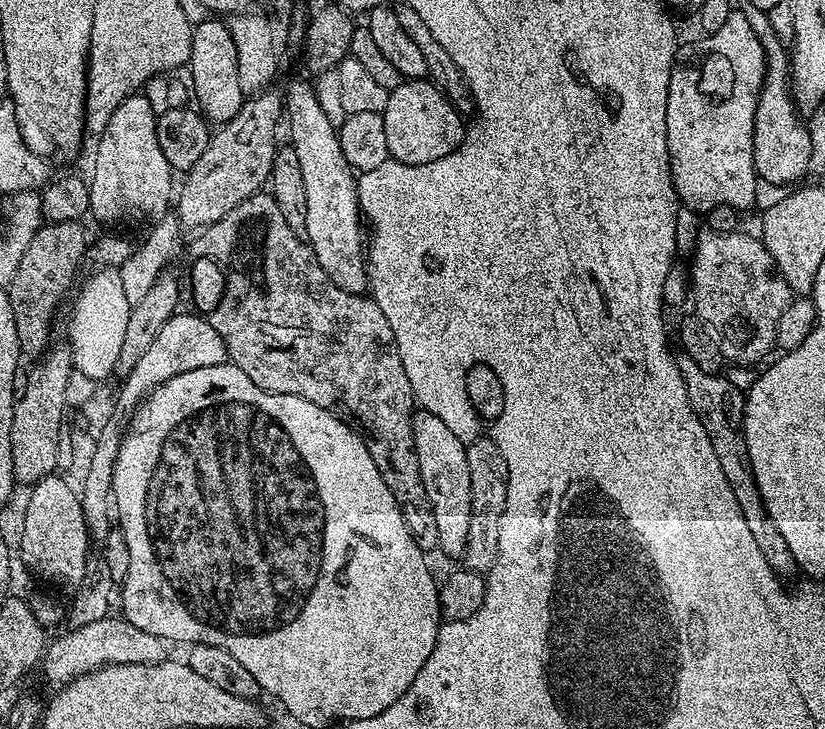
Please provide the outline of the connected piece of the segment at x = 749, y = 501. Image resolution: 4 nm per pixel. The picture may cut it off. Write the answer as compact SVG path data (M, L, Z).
M681 355L678 363L682 382L686 382L686 398L690 398L690 406L694 414L698 414L698 422L702 422L702 430L706 430L706 438L710 438L710 446L714 446L714 454L718 454L722 474L726 474L726 482L730 482L730 490L734 490L734 498L738 498L738 506L742 506L742 518L746 518L746 526L750 526L750 534L754 534L755 551L759 552L763 563L769 564L776 571L777 576L789 578L788 576L797 575L798 565L794 554L790 554L790 546L786 546L786 538L782 538L778 526L774 526L752 473L744 437L745 393L742 388L740 392L738 385L731 384L724 374L701 370L694 362L694 358Z

